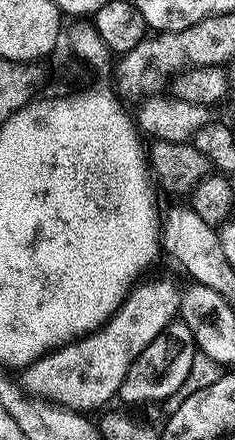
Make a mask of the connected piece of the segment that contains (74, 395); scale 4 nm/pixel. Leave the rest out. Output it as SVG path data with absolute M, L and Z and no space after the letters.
M165 279L145 282L138 282L125 298L125 304L99 330L49 352L24 368L19 378L24 394L82 413L93 413L112 395L114 398L120 392L123 377L127 377L127 369L131 369L135 357L139 357L139 353L143 353L143 349L147 349L147 345L151 345L151 341L155 341L155 337L159 337L167 324L174 322L179 315L181 298L178 288L173 288Z

